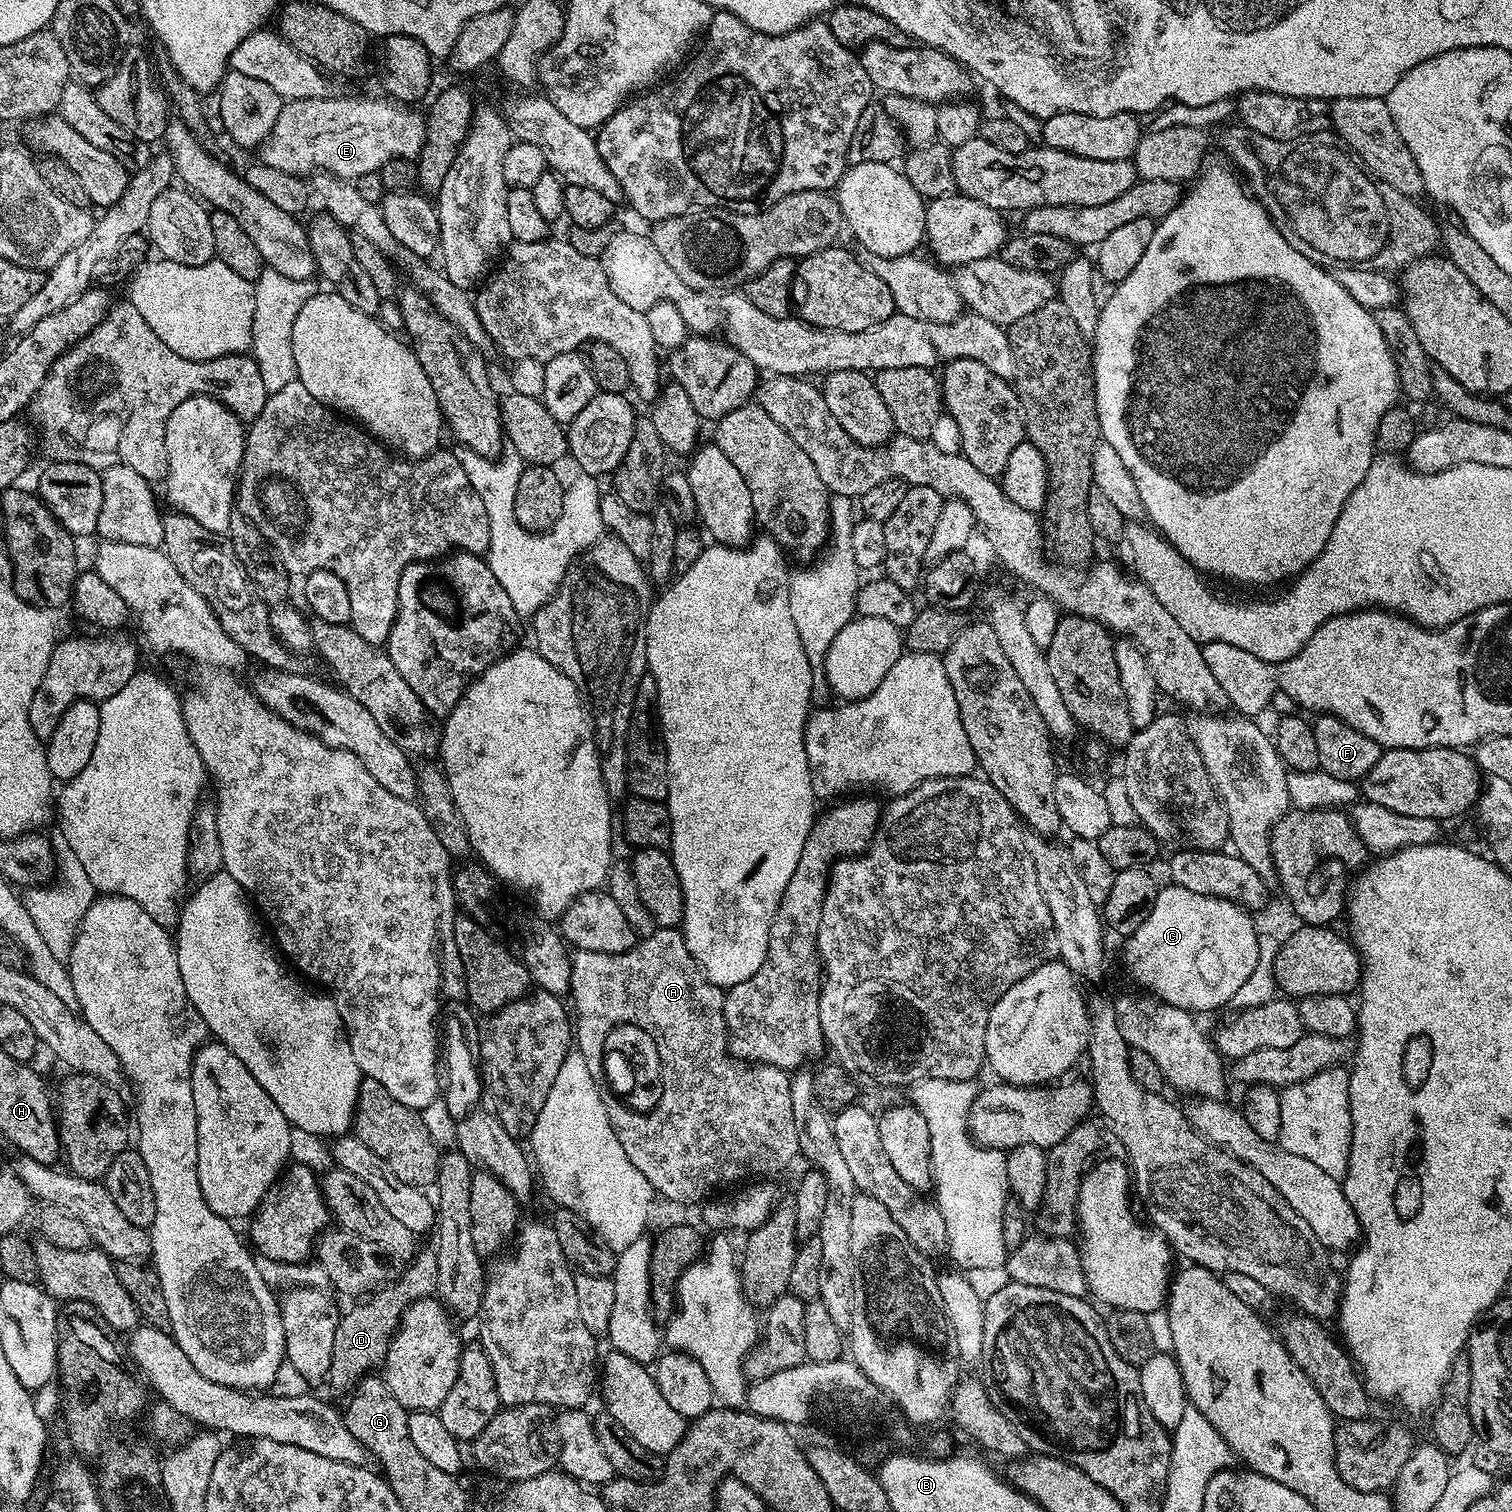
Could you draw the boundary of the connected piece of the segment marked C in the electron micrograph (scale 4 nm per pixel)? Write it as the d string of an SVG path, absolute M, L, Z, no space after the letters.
M1173 883L1167 887L1157 891L1154 910L1150 910L1146 922L1123 941L1124 964L1129 974L1144 987L1141 989L1145 993L1193 1014L1212 1012L1223 1004L1231 1005L1234 994L1242 990L1242 982L1246 982L1246 978L1254 974L1254 966L1258 966L1261 933L1256 932L1253 913L1232 900L1194 894L1194 890L1182 890Z

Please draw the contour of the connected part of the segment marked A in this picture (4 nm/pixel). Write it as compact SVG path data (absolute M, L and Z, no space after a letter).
M657 928L650 935L637 939L636 944L630 950L622 954L598 954L597 952L582 952L579 950L571 953L572 957L572 987L570 989L570 1000L576 1003L574 1008L574 1044L586 1058L586 1067L590 1069L590 1074L594 1082L603 1085L604 1081L604 1043L610 1034L610 1030L619 1024L633 1024L642 1026L650 1038L658 1046L658 1054L662 1058L662 1070L664 1071L664 1093L660 1095L660 1100L655 1108L650 1112L637 1112L635 1108L629 1106L623 1099L620 1100L611 1094L605 1095L604 1105L606 1106L606 1118L610 1118L610 1126L614 1126L614 1134L618 1134L618 1142L622 1142L622 1150L626 1150L626 1158L634 1162L638 1170L642 1170L642 1178L650 1182L653 1193L665 1196L668 1200L673 1200L676 1204L692 1204L695 1200L700 1200L711 1188L720 1188L723 1184L736 1184L739 1180L744 1180L747 1176L752 1178L772 1178L775 1172L780 1172L792 1159L800 1156L800 1143L798 1142L798 1126L794 1126L794 1106L790 1102L790 1082L792 1076L783 1068L775 1068L769 1064L749 1064L741 1062L731 1055L728 1050L728 1031L726 1030L726 1018L724 1017L724 994L725 989L719 988L701 972L700 967L694 962L690 950L686 950L684 934L680 928Z

